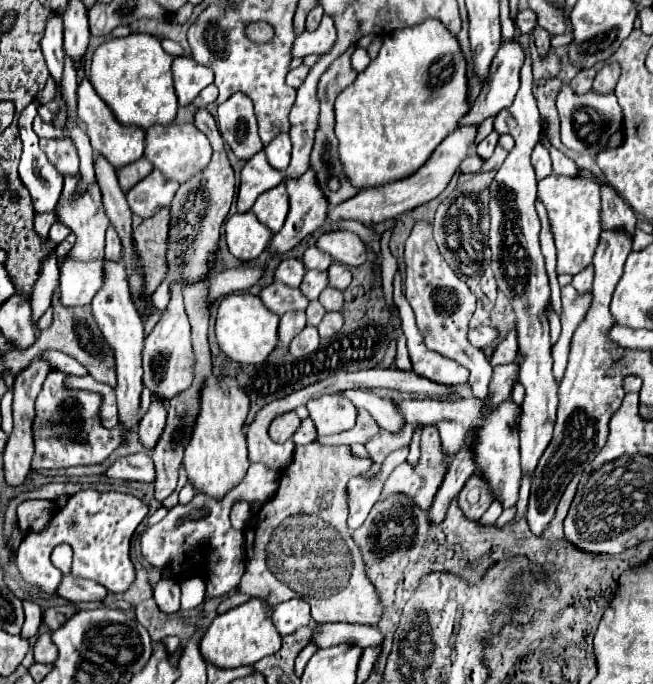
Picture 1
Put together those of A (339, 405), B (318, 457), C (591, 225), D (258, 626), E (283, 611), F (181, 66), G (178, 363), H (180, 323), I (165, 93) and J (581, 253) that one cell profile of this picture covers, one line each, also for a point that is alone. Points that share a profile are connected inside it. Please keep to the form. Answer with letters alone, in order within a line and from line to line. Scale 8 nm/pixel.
A
B
C J
D
E
F
G H
I

